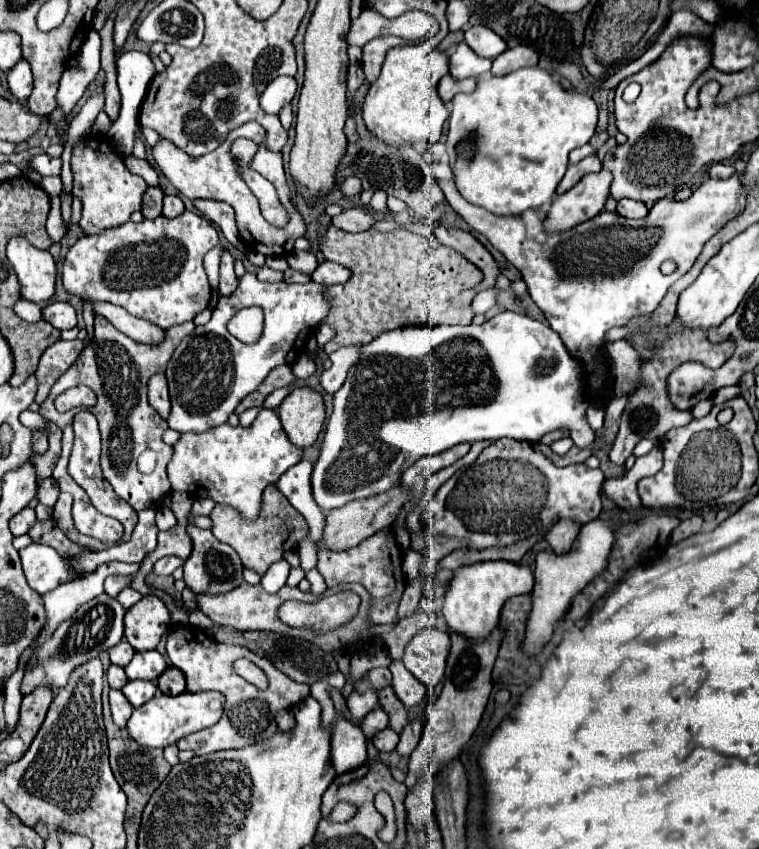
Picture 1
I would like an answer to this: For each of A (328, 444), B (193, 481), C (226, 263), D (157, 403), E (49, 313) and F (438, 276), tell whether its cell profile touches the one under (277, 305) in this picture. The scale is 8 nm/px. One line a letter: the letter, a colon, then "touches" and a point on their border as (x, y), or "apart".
A: apart
B: touches (206, 429)
C: touches (234, 291)
D: touches (168, 394)
E: apart
F: touches (328, 304)

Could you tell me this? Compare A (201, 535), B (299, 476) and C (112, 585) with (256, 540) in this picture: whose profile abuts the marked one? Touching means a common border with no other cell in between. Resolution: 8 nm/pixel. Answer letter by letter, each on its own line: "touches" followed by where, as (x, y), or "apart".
A: touches (228, 545)
B: touches (286, 498)
C: apart

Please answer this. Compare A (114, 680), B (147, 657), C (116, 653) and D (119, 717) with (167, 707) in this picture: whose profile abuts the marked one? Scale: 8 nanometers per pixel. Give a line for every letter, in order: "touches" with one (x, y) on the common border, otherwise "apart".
A: apart
B: touches (161, 673)
C: apart
D: touches (129, 718)

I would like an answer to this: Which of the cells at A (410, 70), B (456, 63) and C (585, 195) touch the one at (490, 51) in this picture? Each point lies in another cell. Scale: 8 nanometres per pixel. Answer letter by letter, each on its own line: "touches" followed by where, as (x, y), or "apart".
A: apart
B: touches (474, 51)
C: apart

